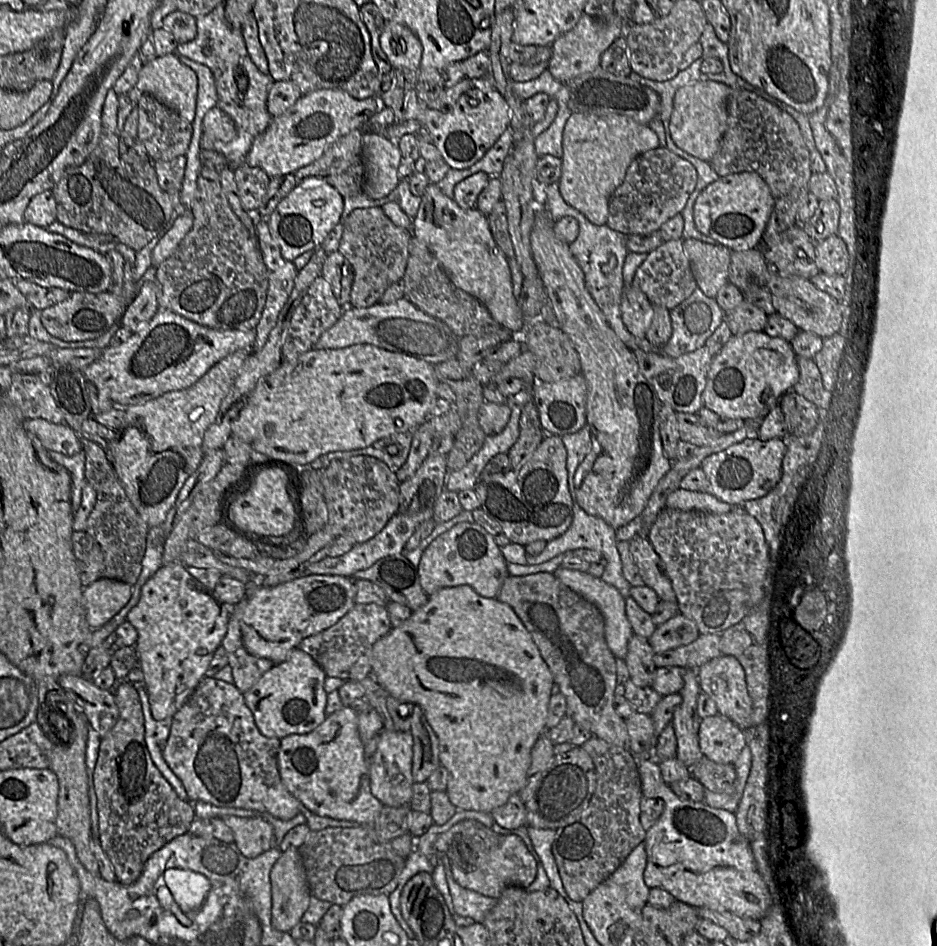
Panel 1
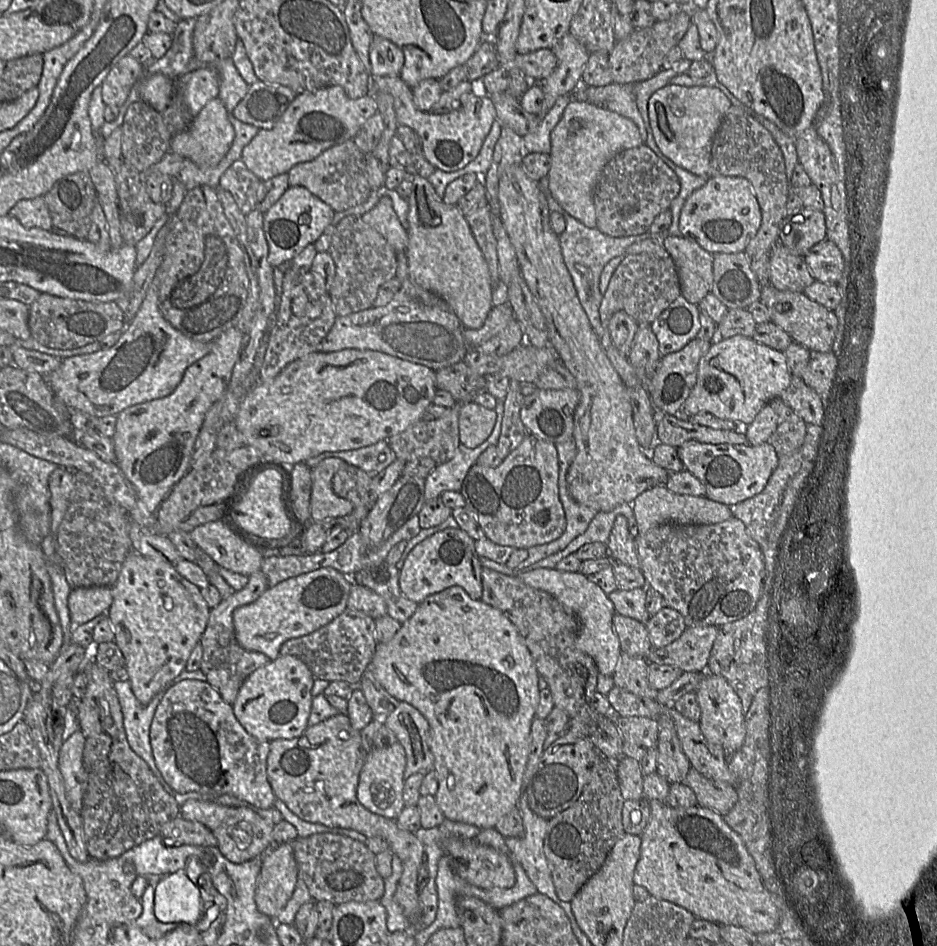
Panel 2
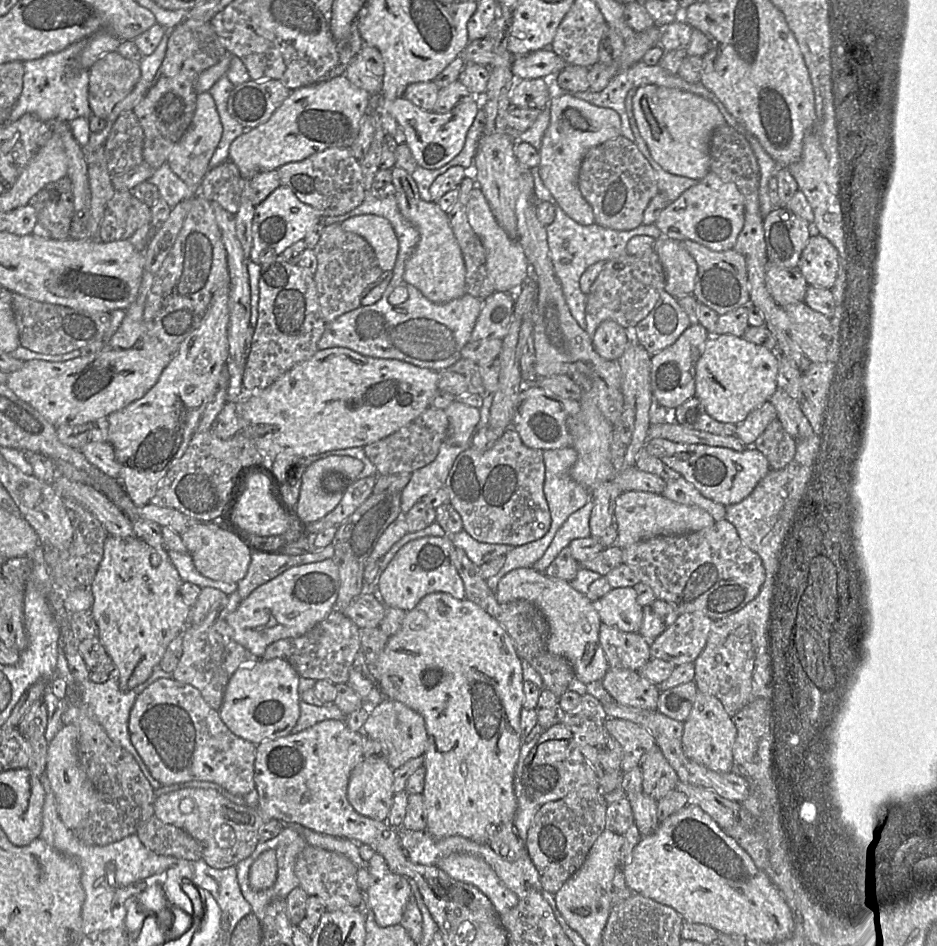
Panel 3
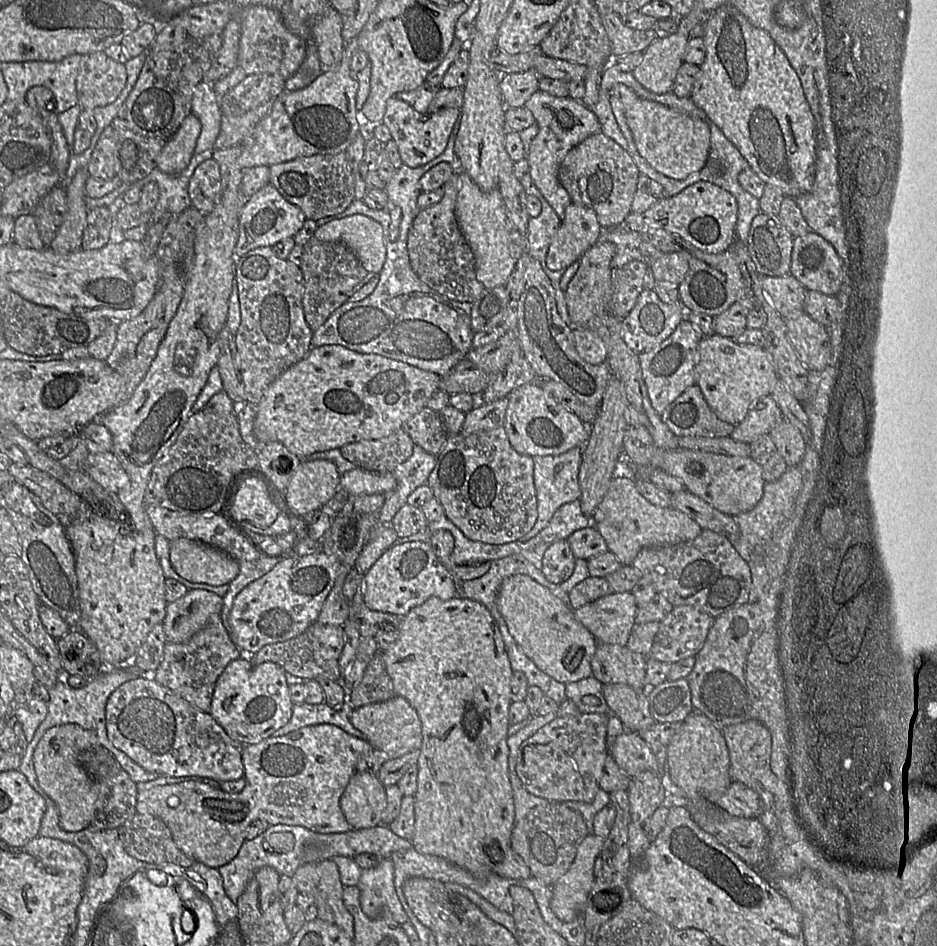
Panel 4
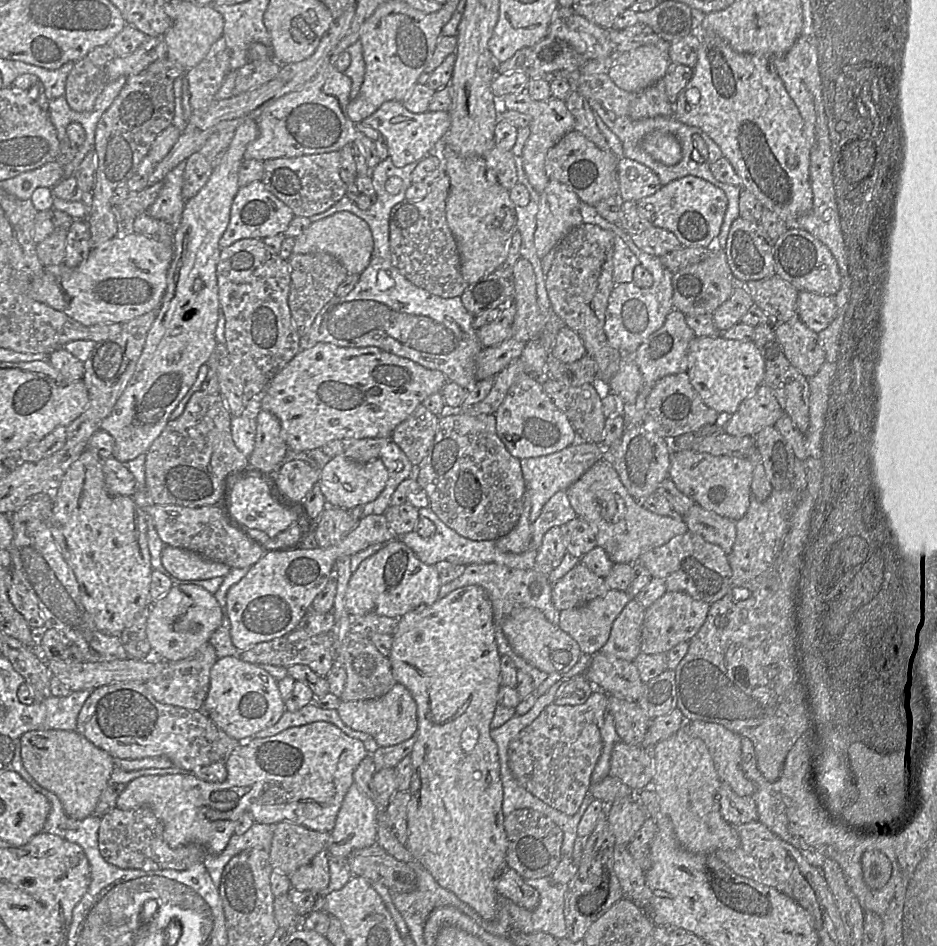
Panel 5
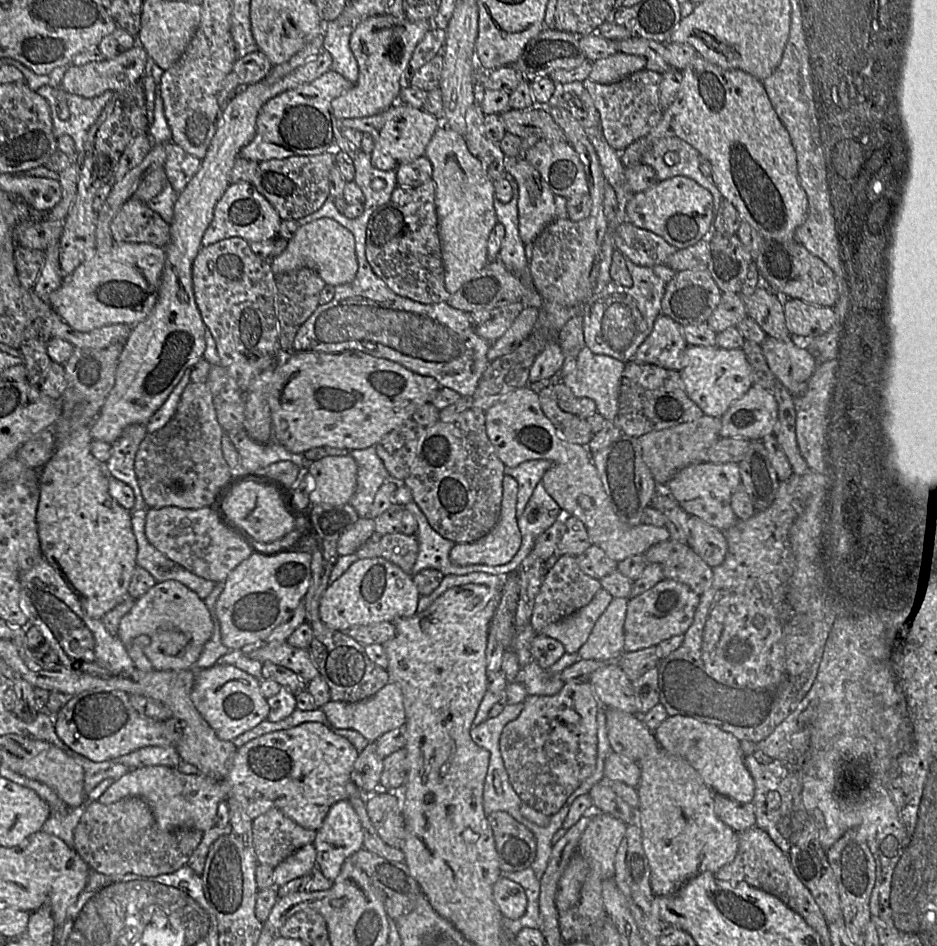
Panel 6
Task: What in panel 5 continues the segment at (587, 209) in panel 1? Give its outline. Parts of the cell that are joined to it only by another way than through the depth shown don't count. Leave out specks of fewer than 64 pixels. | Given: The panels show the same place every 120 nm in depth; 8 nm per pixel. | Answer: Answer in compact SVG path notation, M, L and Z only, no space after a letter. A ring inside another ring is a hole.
M526 91L498 98L501 98L506 110L518 111L531 117L529 125L530 135L523 147L521 157L529 182L540 194L545 190L550 181L545 171L546 154L565 134L573 130L575 119L567 109L565 101L556 98L537 101L533 100Z

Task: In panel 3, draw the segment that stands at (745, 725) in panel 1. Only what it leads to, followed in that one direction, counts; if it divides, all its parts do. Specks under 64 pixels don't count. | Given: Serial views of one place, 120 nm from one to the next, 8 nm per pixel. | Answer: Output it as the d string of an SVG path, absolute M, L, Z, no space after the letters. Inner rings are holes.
M697 690L691 711L684 721L682 747L691 760L710 770L726 773L733 762L733 745L737 729L732 717L725 711L722 703L715 697Z

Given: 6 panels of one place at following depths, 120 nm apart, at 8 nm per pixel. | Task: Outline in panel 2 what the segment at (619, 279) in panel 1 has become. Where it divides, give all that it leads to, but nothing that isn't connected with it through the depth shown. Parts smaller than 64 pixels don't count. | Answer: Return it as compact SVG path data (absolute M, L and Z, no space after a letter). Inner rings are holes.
M546 176L540 178L538 183L547 199L550 211L561 213L565 219L565 230L558 235L563 259L568 267L580 303L589 318L590 324L598 337L601 337L603 330L599 315L599 308L603 298L603 294L600 291L601 273L610 260L624 254L627 248L633 243L652 237L652 233L645 232L635 236L613 237L601 232L597 227L589 228L571 216L554 199L550 192L548 178Z

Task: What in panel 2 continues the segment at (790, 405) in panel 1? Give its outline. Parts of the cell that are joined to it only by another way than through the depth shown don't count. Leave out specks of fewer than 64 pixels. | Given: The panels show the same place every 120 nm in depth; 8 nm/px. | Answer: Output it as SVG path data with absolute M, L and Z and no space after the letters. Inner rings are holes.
M780 397L769 402L778 414L778 426L770 436L770 443L778 456L794 453L804 442L807 424Z

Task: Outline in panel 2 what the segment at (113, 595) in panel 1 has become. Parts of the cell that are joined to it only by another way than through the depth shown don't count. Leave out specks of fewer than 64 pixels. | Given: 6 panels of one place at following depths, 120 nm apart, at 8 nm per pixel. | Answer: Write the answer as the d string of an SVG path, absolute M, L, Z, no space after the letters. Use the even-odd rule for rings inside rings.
M93 586L72 589L68 597L70 620L75 625L106 615L113 601L111 587Z

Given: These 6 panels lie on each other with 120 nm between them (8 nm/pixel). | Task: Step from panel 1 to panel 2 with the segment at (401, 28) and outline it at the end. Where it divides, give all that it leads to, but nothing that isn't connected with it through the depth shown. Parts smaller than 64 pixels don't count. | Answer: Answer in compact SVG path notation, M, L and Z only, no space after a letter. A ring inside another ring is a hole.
M373 36L369 47L372 76L398 76L404 64L403 51L388 39Z

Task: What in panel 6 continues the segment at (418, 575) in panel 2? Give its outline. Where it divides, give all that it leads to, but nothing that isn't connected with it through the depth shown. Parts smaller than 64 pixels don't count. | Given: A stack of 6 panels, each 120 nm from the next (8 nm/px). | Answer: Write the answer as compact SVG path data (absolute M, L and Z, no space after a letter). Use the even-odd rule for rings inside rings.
M384 558L357 560L323 592L319 602L320 619L328 628L344 632L355 626L412 617L420 598L412 576Z

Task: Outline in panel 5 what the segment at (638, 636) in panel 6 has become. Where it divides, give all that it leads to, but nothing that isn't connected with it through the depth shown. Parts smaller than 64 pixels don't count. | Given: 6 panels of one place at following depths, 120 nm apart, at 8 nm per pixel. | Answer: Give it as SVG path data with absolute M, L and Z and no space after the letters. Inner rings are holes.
M665 592L663 596L645 609L641 632L641 652L666 654L677 644L689 642L704 624L709 607L708 603L696 600L686 593Z

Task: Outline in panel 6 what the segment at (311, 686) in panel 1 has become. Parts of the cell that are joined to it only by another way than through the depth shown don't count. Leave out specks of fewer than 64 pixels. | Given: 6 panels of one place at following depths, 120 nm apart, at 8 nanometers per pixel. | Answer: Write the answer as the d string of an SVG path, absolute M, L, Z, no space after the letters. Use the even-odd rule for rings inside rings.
M215 664L201 669L191 691L191 700L218 738L233 741L267 719L269 705L260 691L260 681L233 665Z

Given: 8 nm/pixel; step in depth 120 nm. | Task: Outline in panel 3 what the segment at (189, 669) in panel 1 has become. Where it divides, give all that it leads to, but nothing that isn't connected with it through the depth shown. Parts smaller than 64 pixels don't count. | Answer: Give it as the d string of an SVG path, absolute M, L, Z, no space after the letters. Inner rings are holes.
M109 535L105 540L103 558L89 586L93 595L90 614L98 627L97 637L118 672L121 691L131 690L146 682L158 667L170 642L186 630L190 607L180 595L182 583L167 550L161 546L152 546L136 537L121 538Z

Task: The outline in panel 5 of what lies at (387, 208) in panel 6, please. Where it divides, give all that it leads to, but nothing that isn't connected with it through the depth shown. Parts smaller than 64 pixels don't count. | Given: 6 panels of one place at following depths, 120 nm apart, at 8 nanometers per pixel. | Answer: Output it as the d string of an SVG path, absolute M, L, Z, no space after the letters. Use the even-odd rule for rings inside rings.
M442 175L428 186L423 199L395 205L389 217L389 246L393 266L415 286L442 298L460 298L469 283L462 277L457 243L447 224L449 188L449 177Z

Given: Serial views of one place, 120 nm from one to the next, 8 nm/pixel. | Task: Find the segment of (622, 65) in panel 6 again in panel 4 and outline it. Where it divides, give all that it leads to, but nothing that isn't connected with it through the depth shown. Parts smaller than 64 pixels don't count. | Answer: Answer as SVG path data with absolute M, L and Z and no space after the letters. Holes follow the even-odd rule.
M662 34L644 51L641 62L632 70L635 79L647 90L663 94L672 90L677 71L684 62L690 34Z

